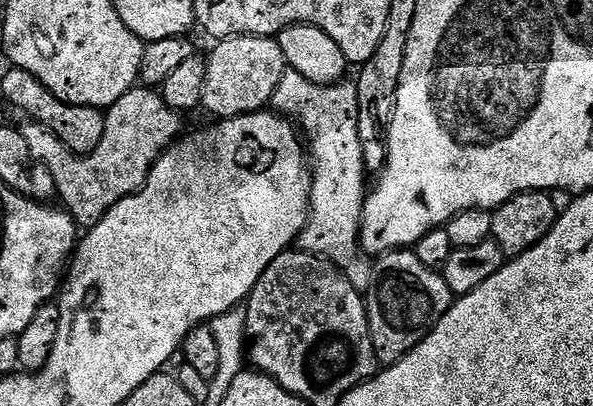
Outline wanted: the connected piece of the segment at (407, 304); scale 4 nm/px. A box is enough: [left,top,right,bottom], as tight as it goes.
[366,249,454,366]

